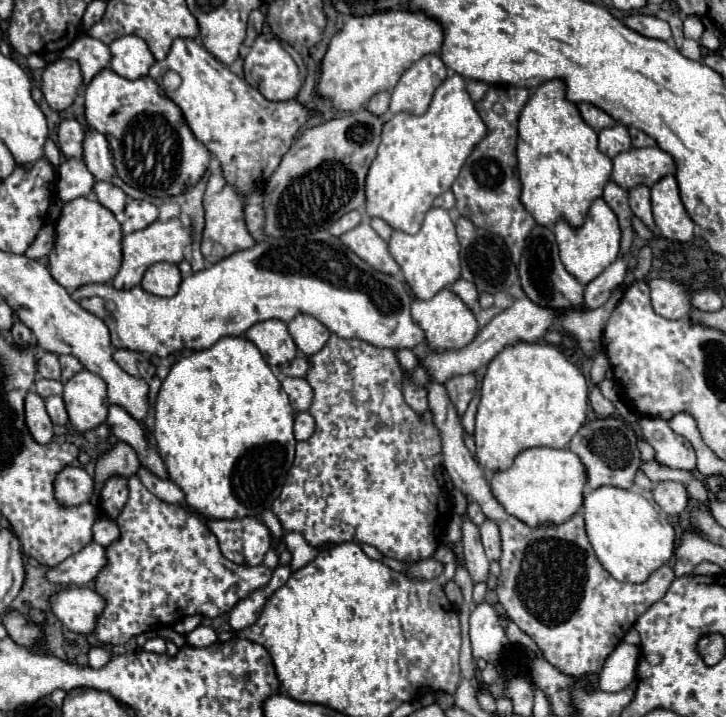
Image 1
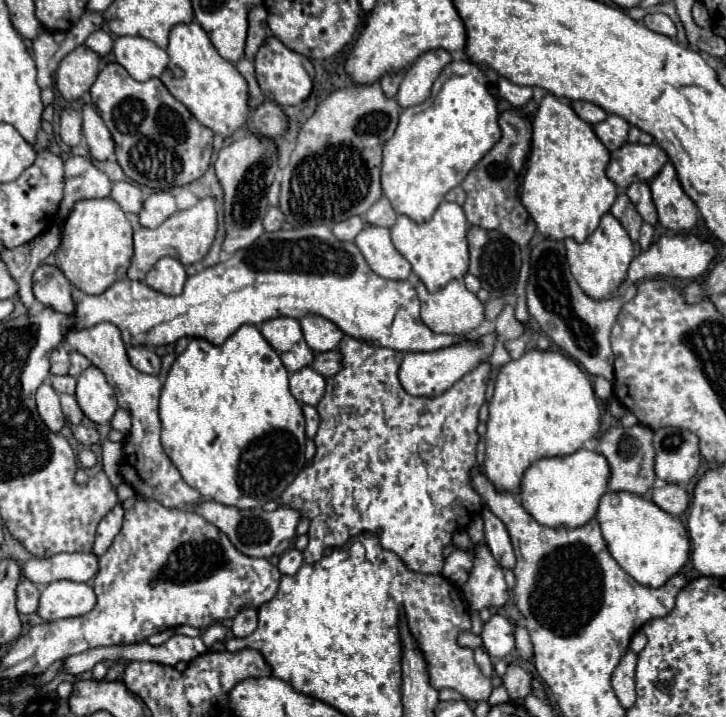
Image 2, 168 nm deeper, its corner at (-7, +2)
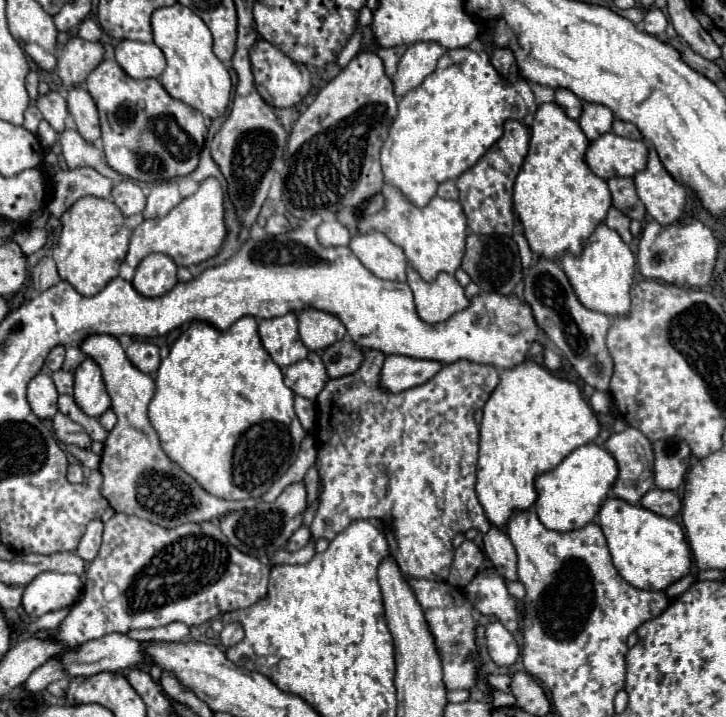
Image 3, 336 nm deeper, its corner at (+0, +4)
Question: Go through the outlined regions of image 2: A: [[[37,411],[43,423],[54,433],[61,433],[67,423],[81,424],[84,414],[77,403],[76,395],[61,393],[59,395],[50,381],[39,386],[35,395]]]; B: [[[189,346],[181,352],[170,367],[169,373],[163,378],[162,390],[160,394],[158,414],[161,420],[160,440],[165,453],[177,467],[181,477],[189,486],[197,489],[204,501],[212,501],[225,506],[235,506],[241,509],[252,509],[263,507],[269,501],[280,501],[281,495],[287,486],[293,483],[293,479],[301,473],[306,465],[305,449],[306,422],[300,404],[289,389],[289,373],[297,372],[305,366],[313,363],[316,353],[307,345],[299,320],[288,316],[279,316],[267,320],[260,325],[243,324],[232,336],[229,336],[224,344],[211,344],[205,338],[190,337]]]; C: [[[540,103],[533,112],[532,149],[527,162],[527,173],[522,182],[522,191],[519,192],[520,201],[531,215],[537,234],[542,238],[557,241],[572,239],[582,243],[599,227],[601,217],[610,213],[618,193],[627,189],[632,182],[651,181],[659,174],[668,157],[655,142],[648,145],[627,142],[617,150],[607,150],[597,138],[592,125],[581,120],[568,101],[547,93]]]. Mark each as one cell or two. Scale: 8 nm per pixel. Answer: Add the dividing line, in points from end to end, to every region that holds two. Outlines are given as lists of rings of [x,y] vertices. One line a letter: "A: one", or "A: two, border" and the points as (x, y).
A: two, border (60, 395), (60, 408), (67, 422)
B: two, border (258, 325), (260, 333), (278, 355), (288, 373)
C: two, border (610, 151), (605, 173), (619, 191)

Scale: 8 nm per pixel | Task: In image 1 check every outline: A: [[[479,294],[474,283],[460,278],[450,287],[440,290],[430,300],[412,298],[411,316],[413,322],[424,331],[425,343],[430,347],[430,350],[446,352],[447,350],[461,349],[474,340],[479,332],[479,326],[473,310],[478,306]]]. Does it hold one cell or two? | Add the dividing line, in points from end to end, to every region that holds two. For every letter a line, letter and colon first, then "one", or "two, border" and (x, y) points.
A: two, border (448, 288), (460, 299), (472, 310)

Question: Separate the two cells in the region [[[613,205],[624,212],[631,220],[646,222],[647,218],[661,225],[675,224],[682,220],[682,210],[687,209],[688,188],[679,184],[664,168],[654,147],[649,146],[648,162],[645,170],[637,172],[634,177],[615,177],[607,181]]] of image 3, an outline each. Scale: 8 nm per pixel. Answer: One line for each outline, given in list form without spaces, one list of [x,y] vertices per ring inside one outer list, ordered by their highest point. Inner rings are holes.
[[[649,146],[645,170],[633,177],[638,199],[644,203],[650,220],[661,225],[682,220],[682,210],[687,209],[688,188],[679,184],[664,168],[654,147]]]
[[[615,177],[607,181],[613,205],[631,220],[646,222],[648,215],[644,203],[638,199],[633,177]]]

